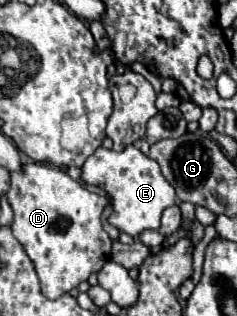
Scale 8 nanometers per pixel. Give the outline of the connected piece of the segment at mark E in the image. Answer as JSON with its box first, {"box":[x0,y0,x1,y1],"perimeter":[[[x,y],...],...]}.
{"box":[80,145,176,237],"perimeter":[[[126,145],[124,151],[104,149],[98,147],[82,165],[80,179],[88,185],[102,187],[112,199],[114,199],[114,211],[108,217],[108,223],[120,229],[122,233],[128,233],[132,237],[138,237],[144,229],[158,229],[160,227],[160,213],[176,203],[176,195],[172,185],[162,177],[160,167],[156,161],[146,157],[140,149],[134,145]]]}

